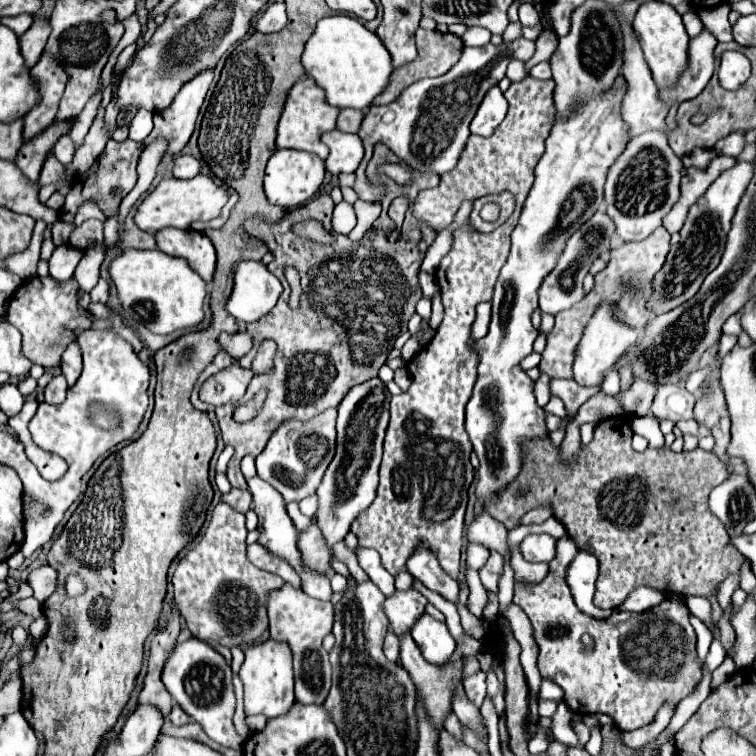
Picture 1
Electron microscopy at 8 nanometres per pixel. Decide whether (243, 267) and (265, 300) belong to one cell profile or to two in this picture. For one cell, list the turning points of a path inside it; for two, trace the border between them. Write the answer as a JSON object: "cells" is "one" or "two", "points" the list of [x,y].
{"cells":"one","points":[[253,285]]}

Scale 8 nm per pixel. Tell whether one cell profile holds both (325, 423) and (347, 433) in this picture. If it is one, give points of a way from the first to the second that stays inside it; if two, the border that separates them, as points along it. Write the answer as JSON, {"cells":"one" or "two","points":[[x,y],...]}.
{"cells":"two","points":[[315,495],[330,462],[335,456],[337,446],[337,407]]}

